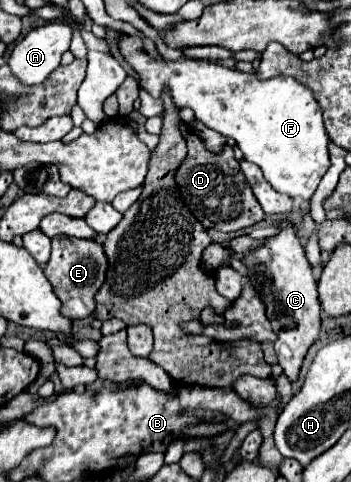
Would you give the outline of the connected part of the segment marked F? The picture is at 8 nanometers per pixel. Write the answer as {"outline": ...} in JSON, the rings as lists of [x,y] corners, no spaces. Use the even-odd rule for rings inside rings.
{"outline":[[[133,36],[123,38],[119,48],[139,74],[139,84],[145,86],[153,98],[159,98],[161,90],[169,88],[175,106],[193,108],[199,122],[237,142],[243,156],[261,168],[265,180],[277,192],[303,200],[313,196],[331,162],[321,108],[311,90],[289,76],[259,80],[253,72],[243,74],[235,68],[223,68],[205,60],[153,60],[145,52],[143,42]]]}

